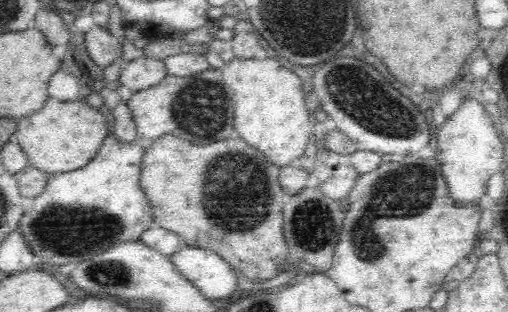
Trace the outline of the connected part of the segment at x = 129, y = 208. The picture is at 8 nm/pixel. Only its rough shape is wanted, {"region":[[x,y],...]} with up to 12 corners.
{"region":[[110,133],[50,174],[19,227],[75,265],[156,226],[145,147]]}

